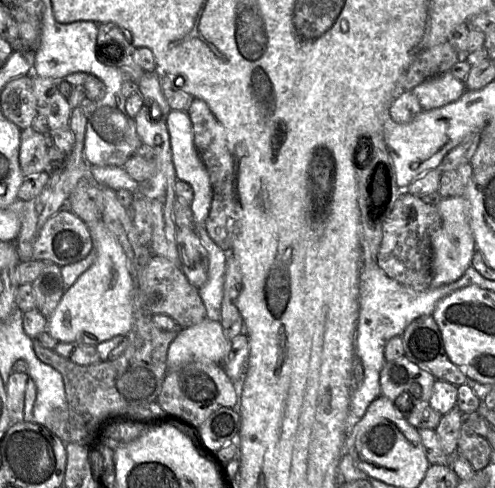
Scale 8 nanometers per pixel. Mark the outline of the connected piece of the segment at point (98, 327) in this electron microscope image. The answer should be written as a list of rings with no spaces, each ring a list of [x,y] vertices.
[[[102,219],[86,224],[97,257],[74,284],[64,291],[52,315],[47,320],[47,331],[58,342],[80,342],[96,346],[117,335],[127,335],[132,326],[133,284],[127,256]]]

